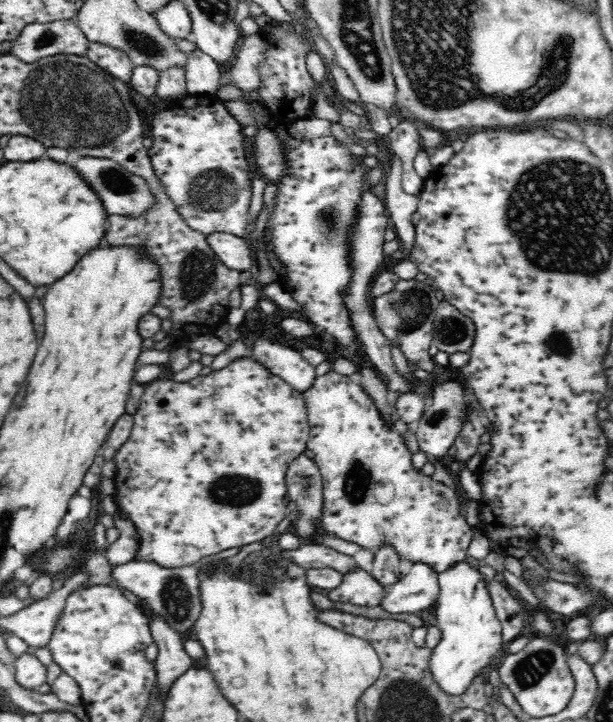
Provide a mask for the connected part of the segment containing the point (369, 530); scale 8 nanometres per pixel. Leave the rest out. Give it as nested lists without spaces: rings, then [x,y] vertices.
[[[331,371],[318,376],[314,386],[304,392],[303,398],[309,424],[307,448],[314,452],[313,461],[323,482],[322,514],[318,518],[321,532],[354,542],[374,553],[382,545],[392,545],[400,560],[424,563],[438,574],[469,556],[466,551],[476,527],[471,526],[460,512],[465,506],[460,502],[458,490],[414,468],[413,452],[404,441],[404,428],[398,422],[390,423],[382,417],[364,386],[355,378]]]

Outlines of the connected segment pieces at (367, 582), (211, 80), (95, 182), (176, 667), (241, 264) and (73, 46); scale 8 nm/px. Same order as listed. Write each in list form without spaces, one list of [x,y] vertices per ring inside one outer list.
[[[362,569],[343,576],[343,581],[328,592],[334,602],[355,604],[356,606],[378,606],[386,596],[388,588],[378,584],[371,574]]]
[[[200,49],[194,50],[190,53],[185,70],[187,91],[190,94],[215,93],[221,84],[223,71],[222,65],[211,56]]]
[[[82,156],[82,160],[78,160],[74,164],[74,168],[84,176],[86,182],[98,193],[109,215],[122,215],[132,218],[143,217],[157,203],[157,198],[155,198],[149,182],[145,178],[126,170],[114,161]]]
[[[147,610],[150,616],[150,632],[152,640],[158,648],[155,669],[157,672],[157,684],[167,692],[170,684],[184,674],[186,670],[192,668],[194,659],[190,658],[184,651],[184,642],[180,633],[174,631],[156,613]]]
[[[212,233],[205,237],[206,243],[228,269],[241,273],[255,270],[255,255],[247,237],[230,233]]]
[[[74,21],[32,23],[13,40],[10,53],[28,64],[57,54],[84,56],[91,43]]]

